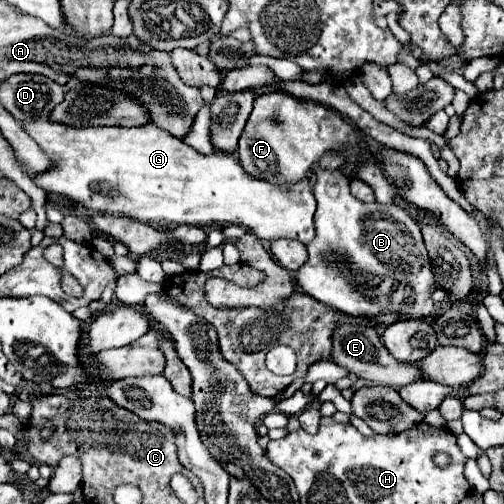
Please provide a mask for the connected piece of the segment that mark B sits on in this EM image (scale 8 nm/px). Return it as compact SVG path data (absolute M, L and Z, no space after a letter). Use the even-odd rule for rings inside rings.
M318 163L312 165L312 173L316 175L314 197L318 201L318 209L314 215L316 237L310 241L308 247L308 261L296 271L294 279L300 289L314 297L316 301L334 307L352 317L366 317L382 321L390 325L402 319L426 319L434 313L436 303L432 301L432 293L436 291L434 273L430 265L428 251L424 247L420 227L416 221L400 207L400 205L382 205L362 203L350 193L350 179L340 169L318 169ZM386 279L386 295L374 295L378 283Z

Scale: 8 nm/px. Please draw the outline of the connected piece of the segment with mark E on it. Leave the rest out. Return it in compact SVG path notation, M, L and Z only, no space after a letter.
M340 325L334 333L332 355L338 365L342 365L350 373L358 375L360 379L374 381L376 385L388 385L392 389L400 389L402 385L410 385L410 383L424 377L420 371L420 365L406 365L402 361L394 361L394 357L390 357L388 349L382 345L376 329L370 329L370 327Z

